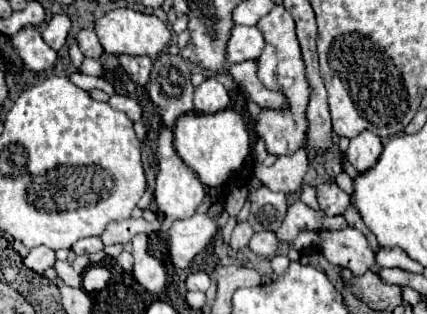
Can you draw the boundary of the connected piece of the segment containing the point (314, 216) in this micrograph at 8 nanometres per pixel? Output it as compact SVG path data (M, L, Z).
M294 201L294 205L288 209L282 227L276 231L276 237L284 243L292 243L300 231L336 231L344 229L348 223L342 215L328 217L322 211L314 211L302 201Z

